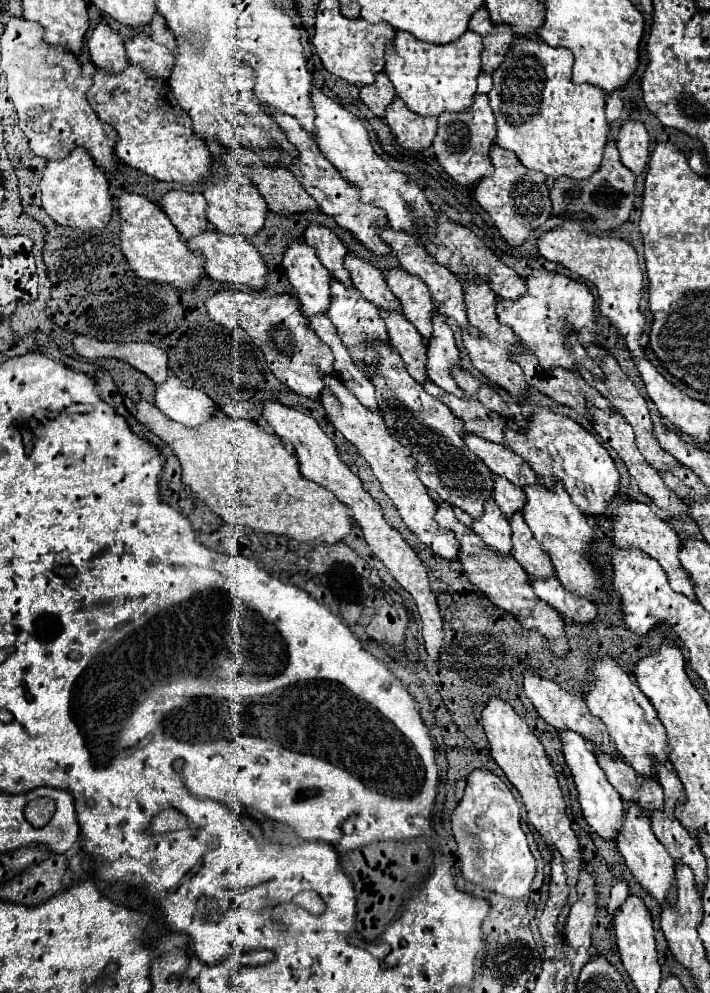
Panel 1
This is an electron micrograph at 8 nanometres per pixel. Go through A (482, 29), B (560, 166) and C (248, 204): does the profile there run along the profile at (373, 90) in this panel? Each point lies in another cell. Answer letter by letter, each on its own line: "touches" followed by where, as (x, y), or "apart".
A: apart
B: apart
C: apart

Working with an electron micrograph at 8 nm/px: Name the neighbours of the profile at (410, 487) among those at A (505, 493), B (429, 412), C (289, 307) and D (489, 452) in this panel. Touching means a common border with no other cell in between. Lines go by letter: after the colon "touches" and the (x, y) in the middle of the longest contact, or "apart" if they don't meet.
A: apart
B: touches (411, 457)
C: touches (324, 385)
D: apart

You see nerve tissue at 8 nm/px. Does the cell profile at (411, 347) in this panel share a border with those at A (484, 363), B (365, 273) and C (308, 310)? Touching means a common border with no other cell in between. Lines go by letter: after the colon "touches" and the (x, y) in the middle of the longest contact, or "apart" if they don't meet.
A: apart
B: touches (390, 310)
C: apart

